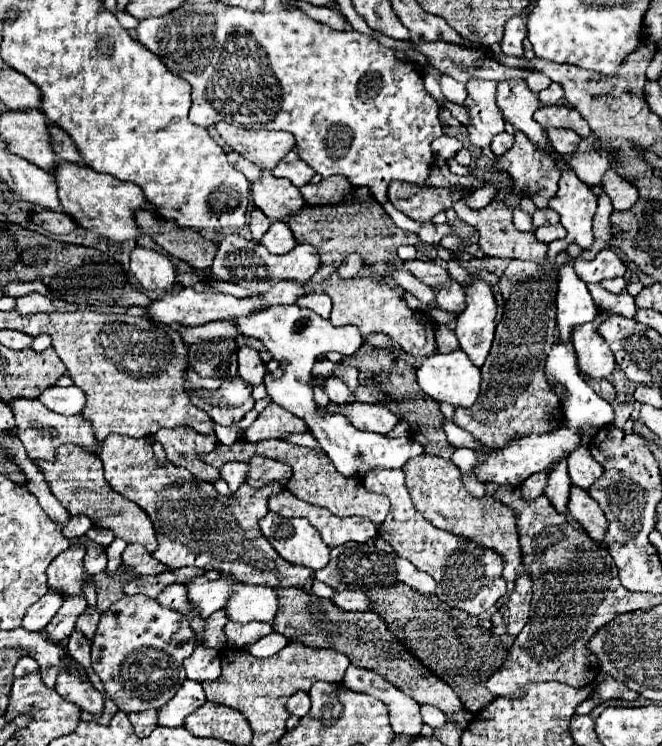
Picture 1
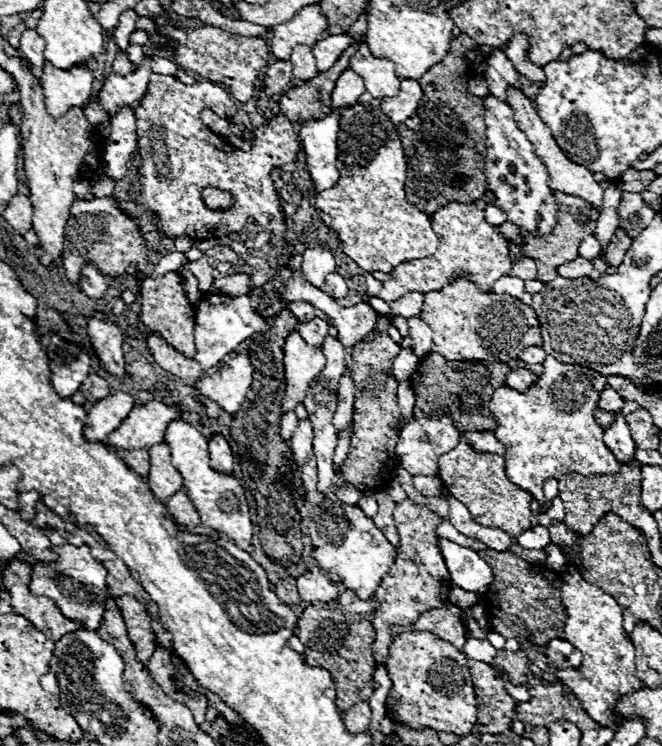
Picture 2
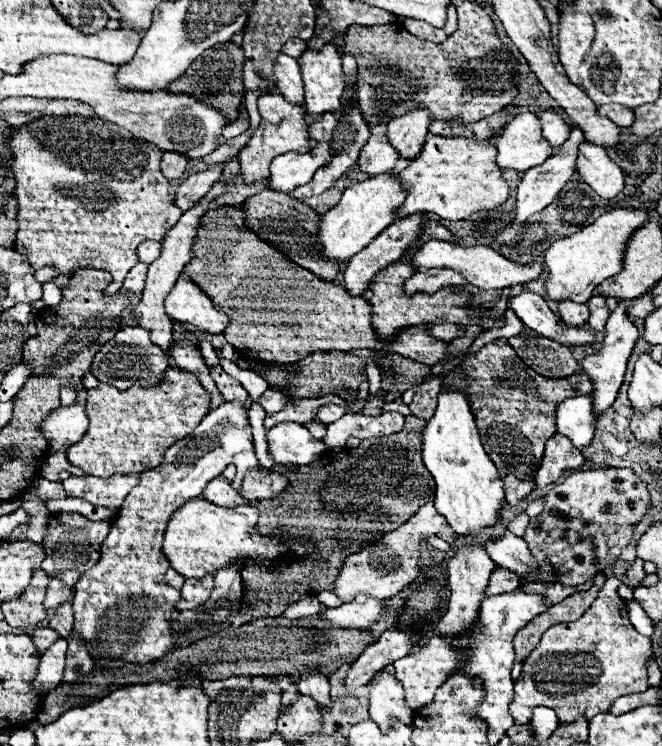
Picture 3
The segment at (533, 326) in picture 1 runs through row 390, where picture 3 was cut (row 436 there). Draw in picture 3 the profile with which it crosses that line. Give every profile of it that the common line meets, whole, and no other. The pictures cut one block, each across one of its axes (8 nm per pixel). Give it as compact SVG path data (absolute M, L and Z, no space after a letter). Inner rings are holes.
M494 340L474 356L464 358L462 362L458 360L458 364L454 364L454 368L444 374L442 386L452 390L468 388L470 408L476 418L478 432L484 440L484 450L496 464L500 478L504 480L506 500L512 506L520 504L536 488L534 476L542 462L544 444L556 434L554 416L558 404L568 396L584 396L592 394L594 390L592 380L584 372L560 380L536 374L516 356L506 340ZM456 368L462 368L470 380L460 382Z

